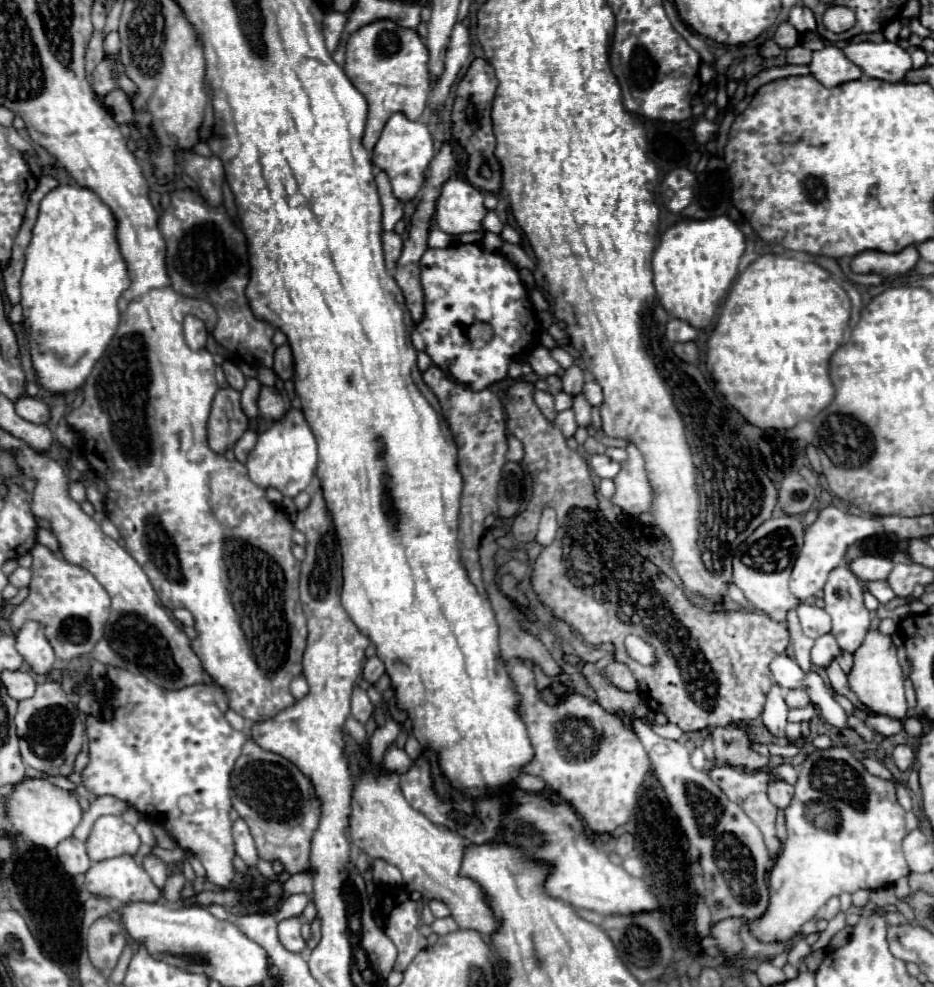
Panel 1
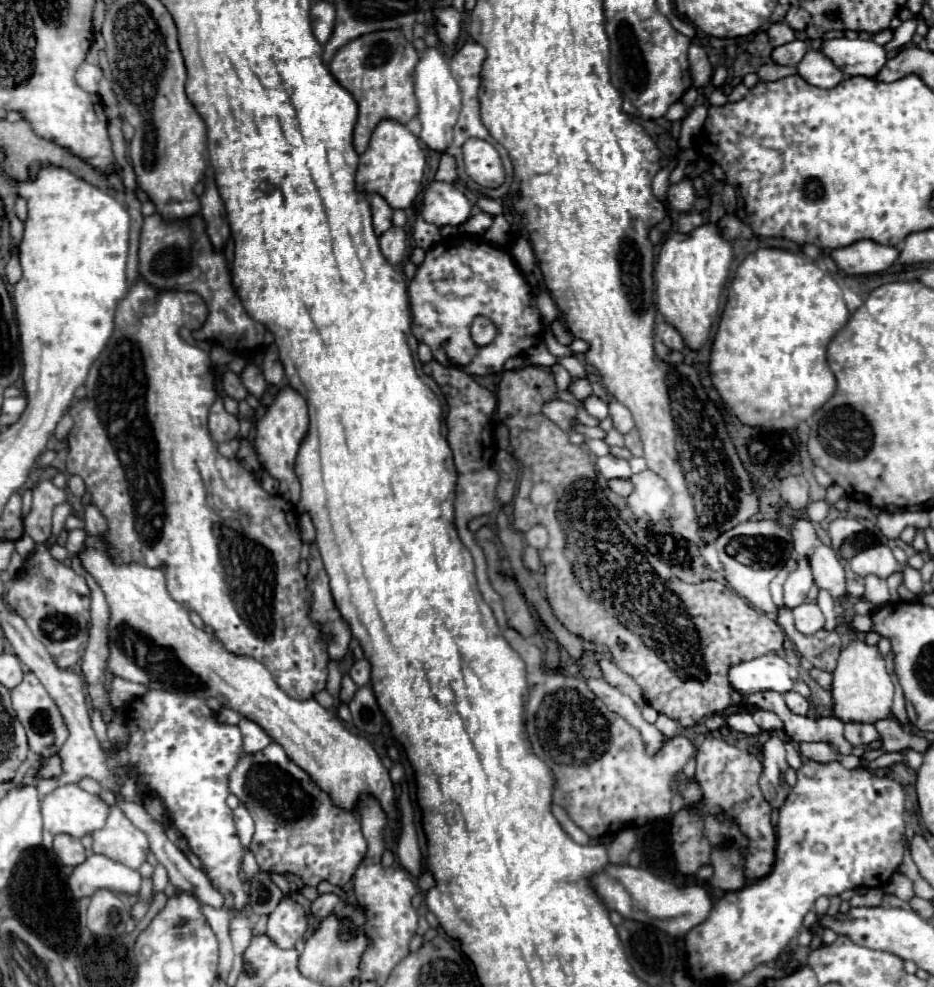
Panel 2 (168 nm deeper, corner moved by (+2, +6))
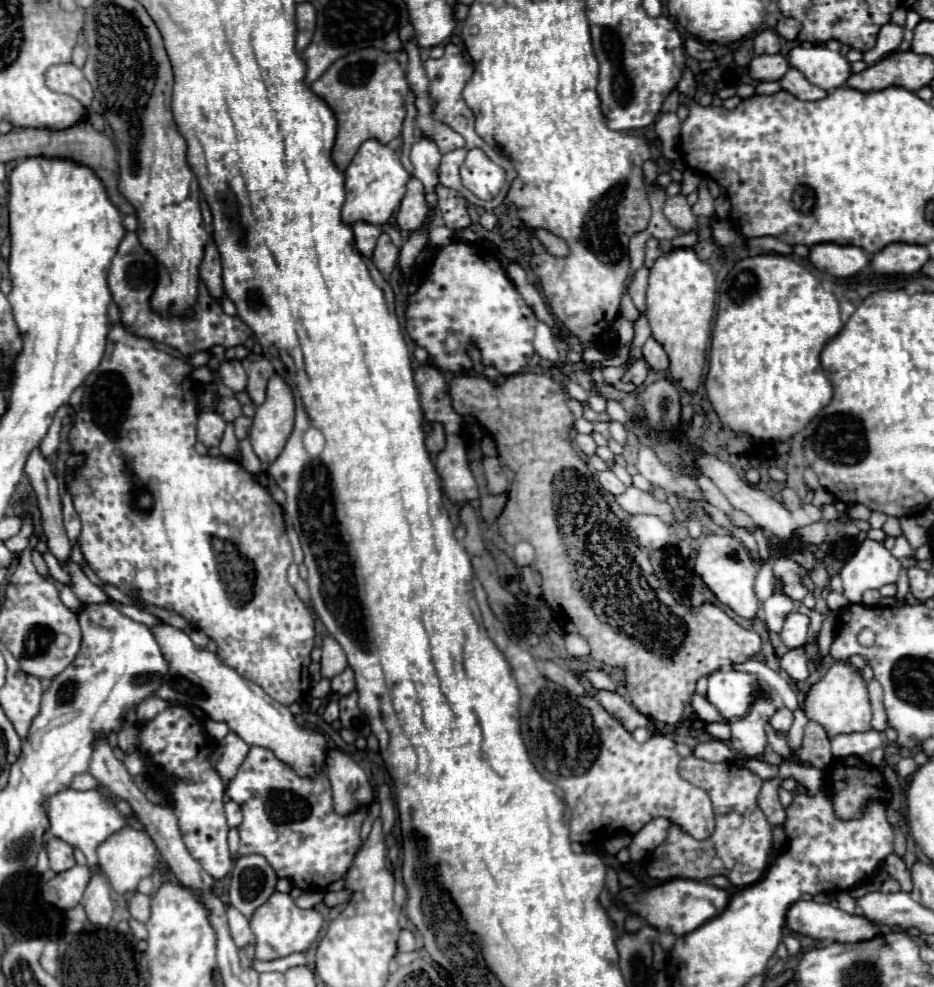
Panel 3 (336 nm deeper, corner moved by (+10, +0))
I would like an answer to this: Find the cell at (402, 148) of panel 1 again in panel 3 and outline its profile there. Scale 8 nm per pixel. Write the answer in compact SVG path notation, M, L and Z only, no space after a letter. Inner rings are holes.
M369 139L365 141L355 157L351 159L349 167L345 169L345 191L347 199L343 205L341 219L347 225L353 225L357 221L369 221L373 225L383 225L389 221L389 217L397 211L401 197L405 193L405 183L409 181L409 173L403 169L399 161L399 153L391 151L387 145Z

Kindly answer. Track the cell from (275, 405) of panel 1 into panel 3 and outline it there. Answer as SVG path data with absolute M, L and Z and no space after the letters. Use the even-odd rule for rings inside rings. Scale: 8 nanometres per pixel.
M231 359L231 361L223 361L219 367L219 377L221 381L231 389L231 391L243 391L247 385L247 375L241 367L241 361Z

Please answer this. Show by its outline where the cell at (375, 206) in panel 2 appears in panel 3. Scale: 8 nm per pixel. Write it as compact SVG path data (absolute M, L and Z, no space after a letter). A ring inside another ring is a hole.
M355 223L353 225L353 235L355 235L355 247L363 257L371 257L377 237L381 235L381 227L377 225L369 225L369 223Z

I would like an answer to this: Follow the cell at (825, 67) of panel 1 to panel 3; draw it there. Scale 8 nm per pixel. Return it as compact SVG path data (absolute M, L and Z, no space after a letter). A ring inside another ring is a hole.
M789 69L779 83L781 83L783 91L791 93L793 97L797 97L801 101L817 101L817 99L821 99L821 97L827 95L827 91L811 85L805 79L805 75L801 71L797 71L797 69Z

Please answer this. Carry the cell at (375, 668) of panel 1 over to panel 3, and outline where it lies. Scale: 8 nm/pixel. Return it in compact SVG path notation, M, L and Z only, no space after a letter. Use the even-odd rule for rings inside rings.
M349 667L331 679L331 691L335 691L337 695L349 695L351 691L355 691L355 677Z

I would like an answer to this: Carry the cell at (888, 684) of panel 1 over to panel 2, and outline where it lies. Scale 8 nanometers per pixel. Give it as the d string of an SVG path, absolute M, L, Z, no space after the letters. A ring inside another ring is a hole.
M853 639L839 655L839 663L833 671L833 703L835 715L847 721L861 721L861 723L875 723L891 715L895 685L891 675L887 673L883 655L879 653L877 645L867 645L865 639Z

